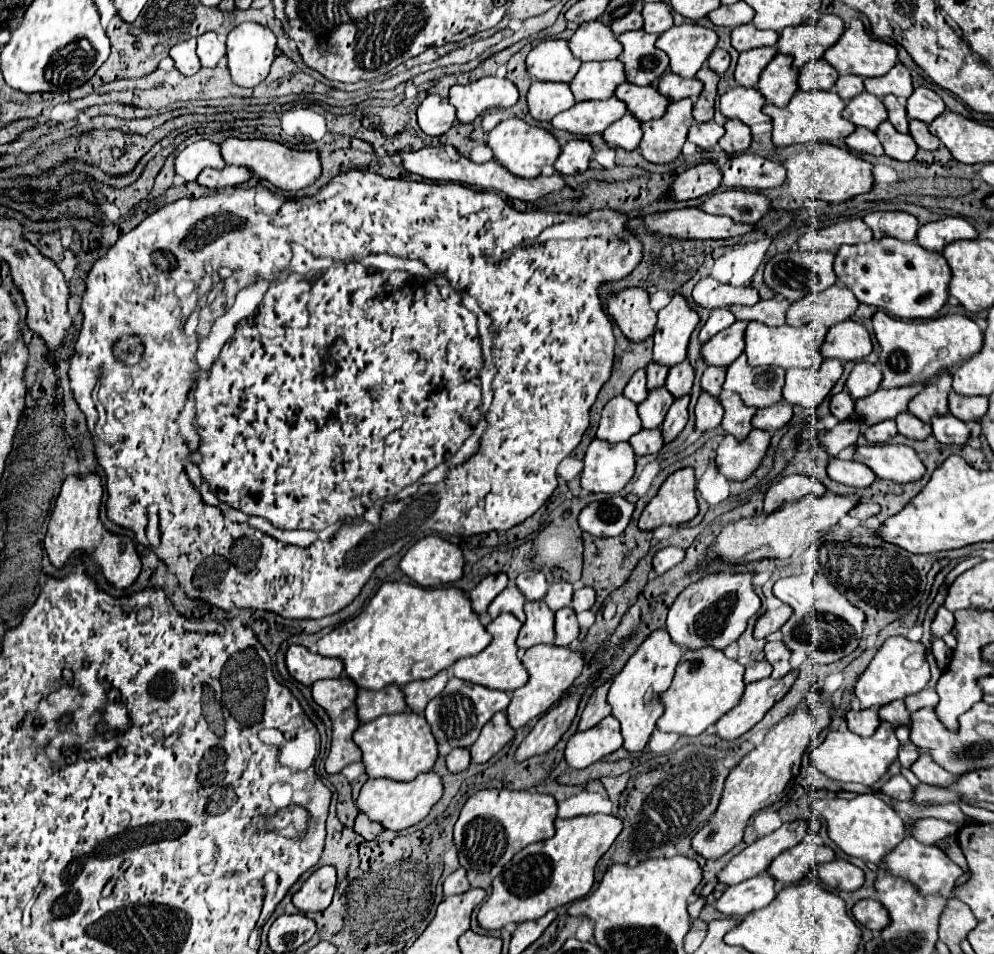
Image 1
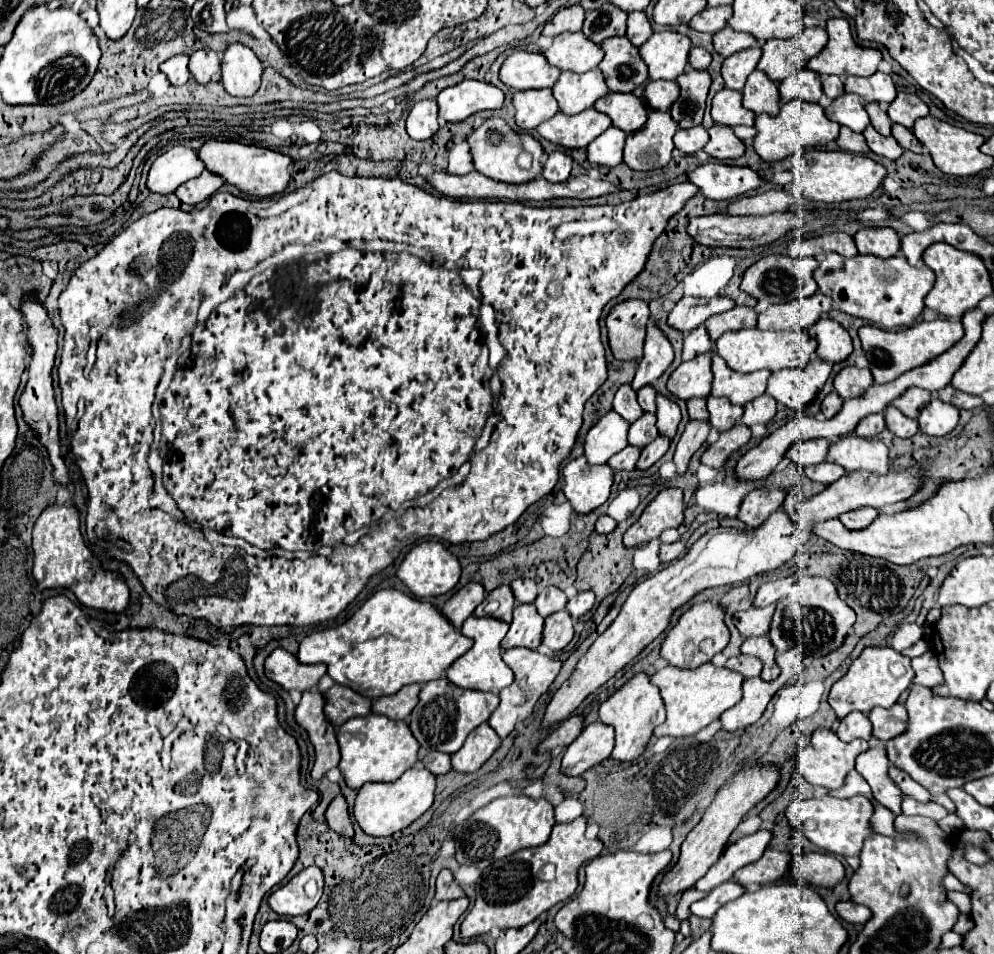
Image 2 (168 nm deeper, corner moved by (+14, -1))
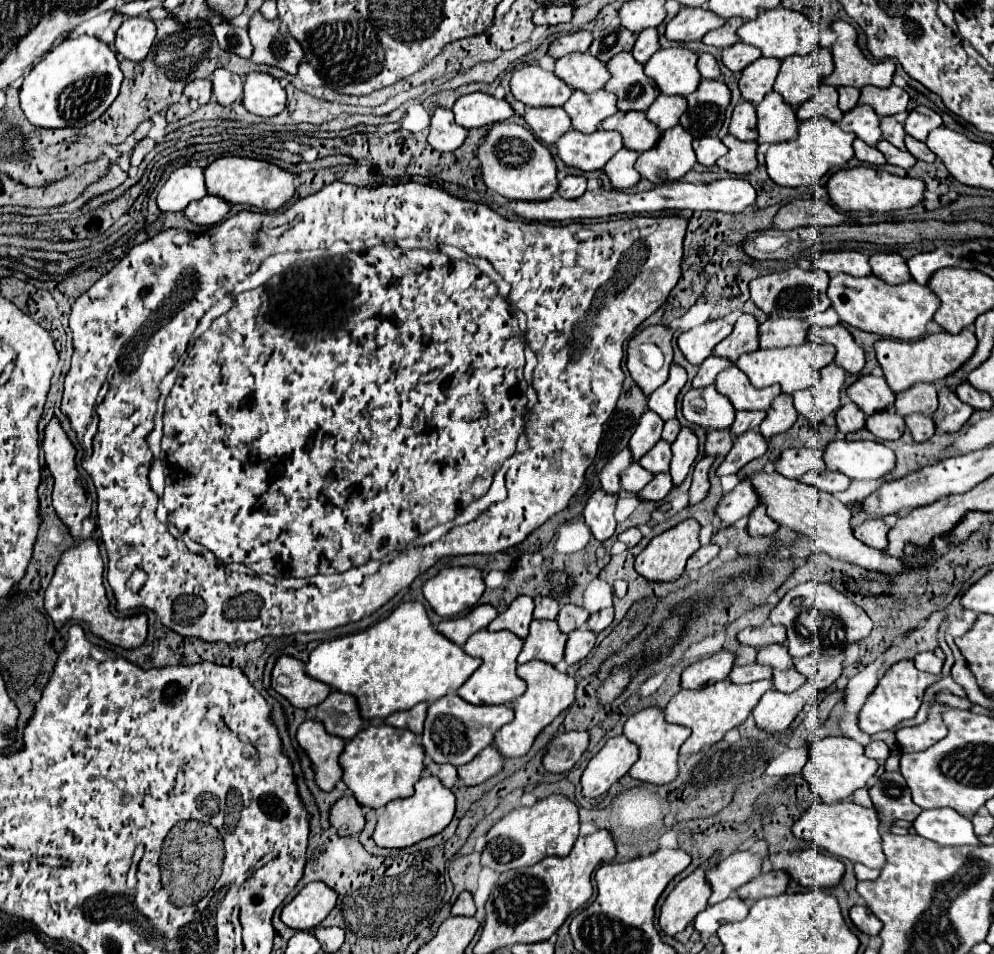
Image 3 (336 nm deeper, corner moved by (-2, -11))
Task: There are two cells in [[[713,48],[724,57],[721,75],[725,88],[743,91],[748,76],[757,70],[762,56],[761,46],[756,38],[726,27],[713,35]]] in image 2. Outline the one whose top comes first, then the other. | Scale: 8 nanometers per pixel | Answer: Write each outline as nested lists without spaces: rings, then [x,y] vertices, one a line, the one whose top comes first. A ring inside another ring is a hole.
[[[726,27],[713,35],[713,48],[720,56],[728,58],[740,50],[757,46],[758,42],[752,35],[743,32],[736,32]]]
[[[760,44],[752,48],[740,50],[723,60],[721,75],[725,88],[743,91],[748,76],[757,70],[757,64],[762,56]]]

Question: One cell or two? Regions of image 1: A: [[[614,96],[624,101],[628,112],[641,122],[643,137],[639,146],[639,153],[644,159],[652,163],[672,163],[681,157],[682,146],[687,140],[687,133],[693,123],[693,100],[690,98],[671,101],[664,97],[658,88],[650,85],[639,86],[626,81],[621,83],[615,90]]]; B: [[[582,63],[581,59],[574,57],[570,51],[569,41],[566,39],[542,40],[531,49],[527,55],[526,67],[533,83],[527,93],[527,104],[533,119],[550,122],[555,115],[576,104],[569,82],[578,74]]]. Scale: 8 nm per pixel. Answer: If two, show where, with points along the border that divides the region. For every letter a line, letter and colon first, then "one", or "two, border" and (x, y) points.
A: two, border (671, 101), (659, 117), (641, 122)
B: two, border (533, 80), (551, 81), (568, 83)

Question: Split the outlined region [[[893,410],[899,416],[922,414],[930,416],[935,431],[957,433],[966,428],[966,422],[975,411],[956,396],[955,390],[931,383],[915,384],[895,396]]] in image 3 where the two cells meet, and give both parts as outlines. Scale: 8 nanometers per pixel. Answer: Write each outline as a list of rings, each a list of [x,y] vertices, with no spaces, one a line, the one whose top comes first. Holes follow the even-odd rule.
[[[921,383],[896,394],[893,410],[902,417],[909,414],[932,417],[938,405],[938,384]]]
[[[938,386],[939,405],[932,415],[935,431],[957,433],[966,428],[966,422],[975,411],[969,404],[964,404],[956,396],[955,390]]]

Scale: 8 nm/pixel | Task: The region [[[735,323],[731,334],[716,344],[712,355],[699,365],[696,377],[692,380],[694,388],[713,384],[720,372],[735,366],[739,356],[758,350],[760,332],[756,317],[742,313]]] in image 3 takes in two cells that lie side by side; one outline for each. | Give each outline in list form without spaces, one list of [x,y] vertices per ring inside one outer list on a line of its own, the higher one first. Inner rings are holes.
[[[742,313],[736,320],[730,335],[716,344],[713,353],[736,363],[739,356],[755,352],[759,348],[760,332],[759,323],[755,316]]]
[[[712,353],[711,356],[708,356],[708,358],[699,365],[696,377],[692,380],[692,386],[694,388],[707,387],[716,381],[720,372],[732,366],[735,366],[732,360],[725,359],[725,357],[722,356],[715,356],[714,353]]]

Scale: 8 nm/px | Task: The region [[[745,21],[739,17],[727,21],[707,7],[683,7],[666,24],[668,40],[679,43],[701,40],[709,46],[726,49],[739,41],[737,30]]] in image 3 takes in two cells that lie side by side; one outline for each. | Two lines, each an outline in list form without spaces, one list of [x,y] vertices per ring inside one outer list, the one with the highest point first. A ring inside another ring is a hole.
[[[683,7],[666,24],[666,35],[668,40],[679,43],[701,40],[703,36],[724,25],[725,21],[721,16],[717,16],[707,7]]]
[[[739,17],[730,18],[725,21],[724,25],[720,25],[720,28],[707,32],[707,34],[702,37],[701,41],[709,46],[717,46],[717,48],[726,49],[739,41],[737,30],[744,22],[745,21]]]

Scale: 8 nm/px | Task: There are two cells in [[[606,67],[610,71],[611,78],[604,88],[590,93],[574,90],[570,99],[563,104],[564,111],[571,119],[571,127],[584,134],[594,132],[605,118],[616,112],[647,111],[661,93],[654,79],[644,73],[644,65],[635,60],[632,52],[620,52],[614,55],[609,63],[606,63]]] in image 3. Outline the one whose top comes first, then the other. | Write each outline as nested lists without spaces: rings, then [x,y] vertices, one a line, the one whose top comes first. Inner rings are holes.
[[[632,52],[614,55],[606,67],[611,78],[604,88],[616,96],[619,111],[647,111],[661,93],[654,79],[644,73],[644,65],[635,60]]]
[[[605,88],[590,93],[574,90],[570,95],[570,99],[563,104],[563,107],[564,111],[567,112],[567,116],[571,119],[571,127],[577,131],[584,132],[584,134],[594,132],[600,127],[605,118],[619,112],[616,96],[612,92],[607,92]]]

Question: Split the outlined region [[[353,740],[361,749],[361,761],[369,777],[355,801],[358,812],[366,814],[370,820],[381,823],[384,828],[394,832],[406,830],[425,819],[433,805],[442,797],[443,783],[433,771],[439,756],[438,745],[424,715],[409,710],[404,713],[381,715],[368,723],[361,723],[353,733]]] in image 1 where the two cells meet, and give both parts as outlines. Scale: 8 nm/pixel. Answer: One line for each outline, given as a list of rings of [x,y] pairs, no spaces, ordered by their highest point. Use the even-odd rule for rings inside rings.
[[[409,710],[381,715],[368,723],[361,723],[353,733],[353,740],[361,749],[361,761],[369,778],[408,782],[421,773],[433,770],[439,756],[437,742],[424,715]]]
[[[435,771],[421,773],[414,780],[408,782],[394,781],[386,778],[369,778],[362,785],[360,794],[355,801],[358,812],[378,823],[384,828],[400,832],[417,825],[428,816],[434,804],[442,797],[443,783]]]

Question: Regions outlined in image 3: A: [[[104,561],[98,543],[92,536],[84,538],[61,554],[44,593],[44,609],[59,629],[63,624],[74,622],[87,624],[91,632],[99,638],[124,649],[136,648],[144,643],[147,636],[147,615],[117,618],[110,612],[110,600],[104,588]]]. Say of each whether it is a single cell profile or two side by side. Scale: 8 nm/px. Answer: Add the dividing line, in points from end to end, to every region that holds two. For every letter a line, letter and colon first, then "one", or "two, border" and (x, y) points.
A: one

